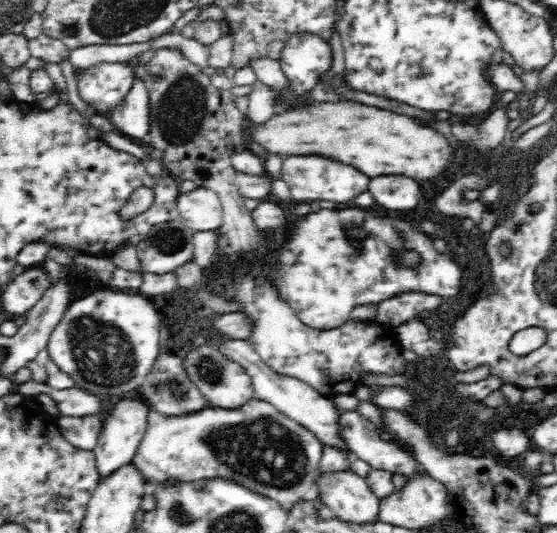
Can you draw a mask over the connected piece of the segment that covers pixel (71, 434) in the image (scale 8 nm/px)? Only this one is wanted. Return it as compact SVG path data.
M103 412L84 417L60 417L55 419L54 426L57 426L62 436L76 448L93 450L102 430L103 420Z

